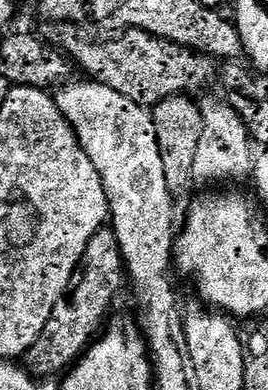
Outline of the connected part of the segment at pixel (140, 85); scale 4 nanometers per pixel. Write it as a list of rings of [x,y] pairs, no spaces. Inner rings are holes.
[[[52,23],[47,27],[47,40],[67,54],[77,66],[80,64],[91,80],[145,107],[158,105],[172,96],[203,94],[203,89],[216,77],[217,58],[155,37],[141,29],[125,29],[113,36],[116,37],[113,41],[91,41],[83,37],[80,34],[83,32],[72,23]]]

